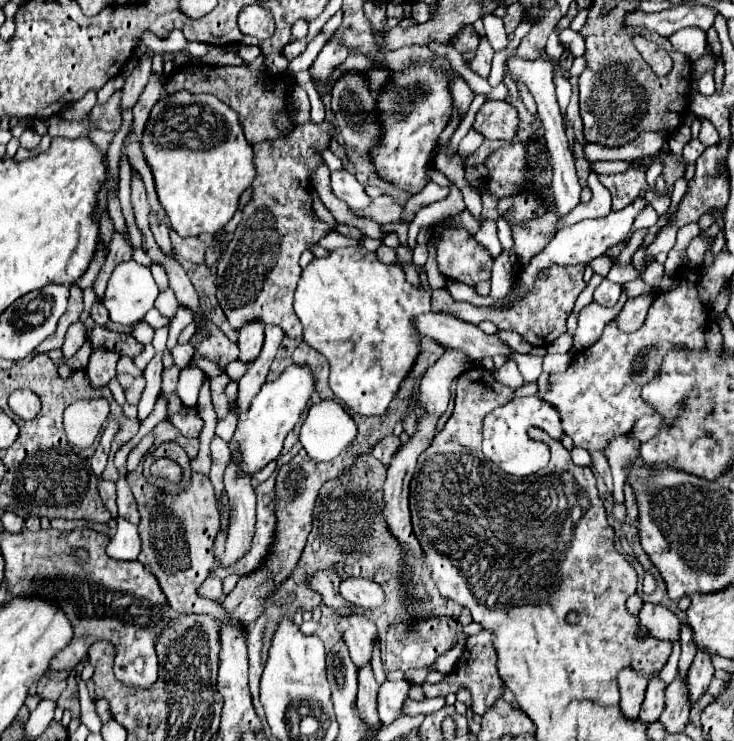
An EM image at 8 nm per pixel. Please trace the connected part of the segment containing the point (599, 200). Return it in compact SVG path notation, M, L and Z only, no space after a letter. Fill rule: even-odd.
M590 172L588 184L590 184L590 188L592 188L592 200L590 200L588 204L582 204L582 202L580 202L578 208L574 208L572 218L560 218L558 228L568 226L568 224L576 224L578 220L584 220L584 218L600 218L600 216L606 216L606 214L612 212L610 192L608 192L608 188L604 188L604 186L600 184L596 172Z

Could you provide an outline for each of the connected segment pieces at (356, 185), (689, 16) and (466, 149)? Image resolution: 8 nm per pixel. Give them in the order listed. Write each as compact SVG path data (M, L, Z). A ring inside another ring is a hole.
M332 172L332 190L344 200L352 210L364 210L372 204L372 198L366 194L364 186L350 172Z
M674 6L670 10L662 10L656 14L646 14L642 10L638 12L630 12L624 18L624 26L626 28L648 28L658 32L660 36L672 36L674 32L686 28L686 26L700 26L704 30L708 30L714 22L716 12L712 8L704 8L704 6Z
M471 128L468 134L464 136L464 140L460 142L458 152L460 152L460 154L464 154L464 156L468 156L468 154L472 154L472 152L482 144L482 140L484 140L484 136L482 136L480 132Z

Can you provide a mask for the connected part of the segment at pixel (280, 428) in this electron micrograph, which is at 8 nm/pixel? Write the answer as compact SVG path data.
M290 364L280 378L274 382L266 382L258 396L254 398L250 412L238 416L238 428L234 432L234 438L230 442L232 452L240 450L242 454L242 468L248 474L254 474L256 470L264 468L270 460L280 456L282 442L288 432L294 430L294 426L300 422L302 414L306 412L308 400L316 392L316 380L312 376L310 366L306 364Z

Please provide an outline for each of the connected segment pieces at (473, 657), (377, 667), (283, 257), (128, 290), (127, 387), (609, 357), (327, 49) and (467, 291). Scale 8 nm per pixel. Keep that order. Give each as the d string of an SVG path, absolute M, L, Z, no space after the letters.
M480 630L476 636L470 636L466 640L466 648L464 648L464 654L460 656L456 668L454 668L454 674L448 676L446 680L438 682L438 684L424 684L424 694L426 698L434 698L434 696L446 696L450 692L456 692L460 686L466 686L470 688L472 692L472 706L474 706L474 712L486 712L486 708L492 708L496 704L498 698L502 698L502 692L504 692L504 684L502 684L502 678L498 676L496 672L496 650L494 650L494 644L492 644L492 638L494 638L494 632L492 630Z
M378 637L378 644L374 648L372 654L371 667L375 676L376 681L382 684L386 680L386 672L381 660L381 650L380 650L380 638Z
M324 120L320 124L308 122L294 126L294 132L286 136L286 140L278 140L274 144L254 144L254 164L258 170L252 184L254 194L244 206L244 218L228 242L216 272L218 302L224 308L232 328L240 330L242 324L260 318L264 324L278 324L284 334L300 338L302 324L292 308L294 292L302 276L302 268L298 264L300 254L318 244L332 230L348 238L364 236L350 224L336 222L330 226L318 218L312 208L312 192L308 184L316 168L324 164L322 150L328 148L332 140L334 124Z
M136 260L122 262L110 276L104 306L108 308L112 322L130 326L146 316L154 306L158 292L158 284L148 266L138 264Z
M118 374L118 382L122 384L122 388L124 388L124 392L126 392L126 400L128 400L128 404L138 404L140 402L140 396L142 396L142 392L144 392L144 378L140 376L140 378L132 378L132 376L128 376L128 374Z
M708 238L708 250L704 262L694 268L680 270L674 276L674 288L666 292L654 292L654 302L640 330L624 334L614 322L608 322L600 340L576 352L570 368L564 374L550 376L550 392L544 396L546 402L554 404L562 418L564 432L572 438L574 446L586 450L604 450L616 436L626 436L632 426L644 414L654 414L654 406L642 398L642 388L660 374L664 356L670 350L696 350L706 352L704 330L708 326L710 310L698 296L698 282L706 266L712 266L716 254L712 254L716 238Z
M328 40L326 46L320 50L316 62L310 66L310 76L314 78L314 82L320 86L320 96L326 96L326 86L330 82L330 76L334 74L334 70L346 60L348 50L336 42L336 40Z
M448 280L448 292L450 296L458 302L470 302L474 306L494 306L494 304L502 304L502 300L492 300L490 296L480 296L478 292L474 292L474 286L456 282L456 280Z

